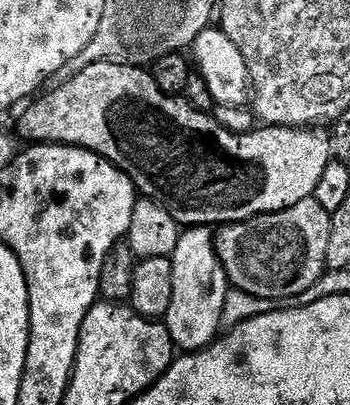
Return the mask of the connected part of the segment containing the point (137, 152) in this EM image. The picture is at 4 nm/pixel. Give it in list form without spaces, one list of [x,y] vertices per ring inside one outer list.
[[[91,63],[86,65],[86,69],[82,69],[74,77],[63,80],[59,85],[61,87],[54,88],[49,95],[41,94],[39,97],[33,98],[23,108],[23,111],[25,111],[24,116],[20,119],[20,131],[26,138],[32,139],[28,141],[36,145],[62,143],[66,147],[85,147],[87,151],[93,151],[102,156],[102,158],[109,159],[114,166],[122,169],[132,178],[132,183],[143,198],[152,199],[155,203],[161,203],[170,213],[170,217],[174,217],[174,221],[185,228],[203,227],[213,225],[212,223],[216,223],[215,225],[245,223],[247,219],[255,219],[257,215],[278,213],[290,205],[298,205],[298,201],[311,199],[315,196],[318,189],[318,180],[322,178],[326,165],[333,162],[334,159],[332,140],[327,130],[264,125],[259,129],[253,129],[248,134],[235,135],[234,132],[227,131],[220,125],[218,120],[214,119],[209,112],[199,111],[197,108],[192,107],[186,98],[168,95],[163,92],[152,79],[151,70],[142,67],[114,65],[113,63]]]

